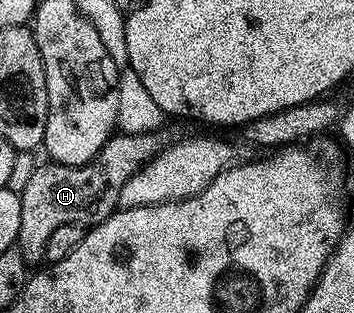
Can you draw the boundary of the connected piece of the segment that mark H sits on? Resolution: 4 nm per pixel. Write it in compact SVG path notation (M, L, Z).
M163 130L137 135L116 133L106 141L91 163L71 167L44 161L44 164L36 165L30 181L20 192L22 226L18 229L16 247L25 261L36 265L44 259L46 241L50 241L50 233L54 233L58 225L77 223L91 229L109 219L112 212L120 207L122 185L126 185L132 175L137 175L154 156L162 154L164 148L169 146L170 139L164 134Z

